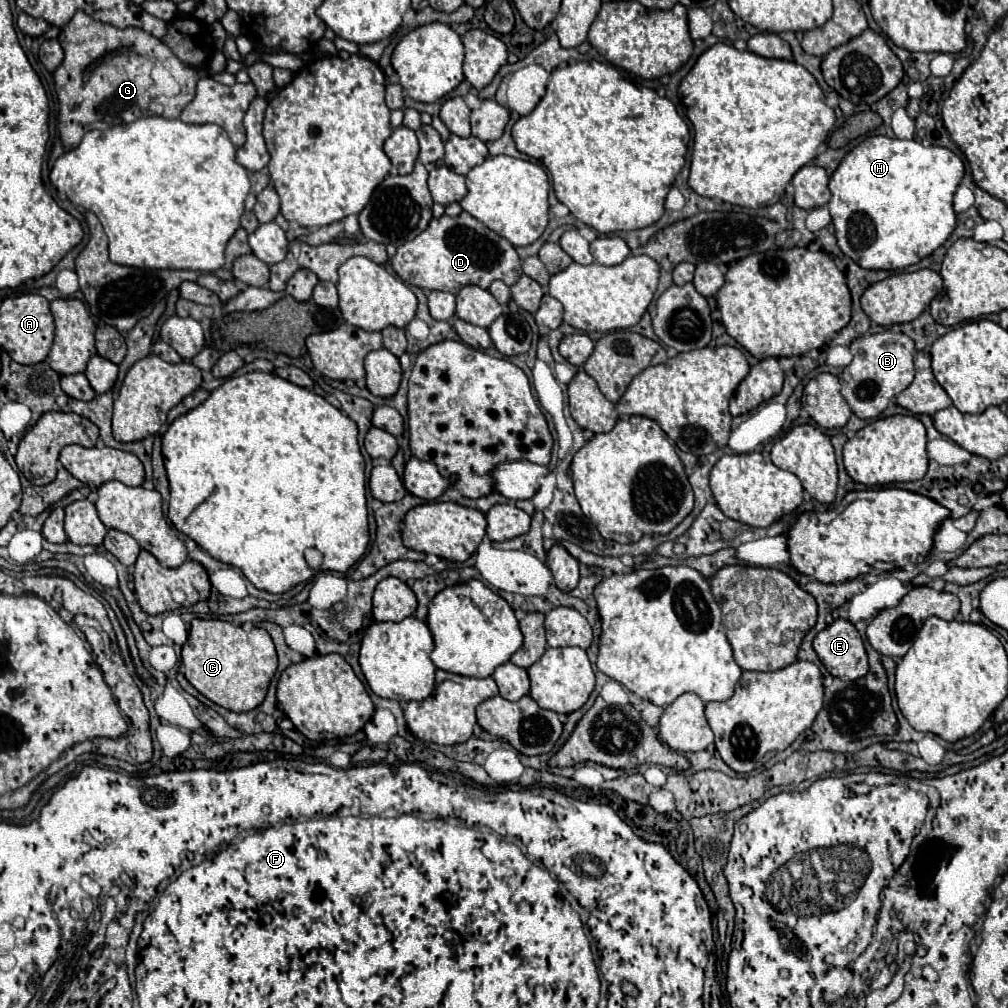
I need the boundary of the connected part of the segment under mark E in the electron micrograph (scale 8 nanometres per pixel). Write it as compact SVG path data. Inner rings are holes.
M839 618L821 630L813 640L813 648L835 678L857 680L869 672L863 638L849 620Z

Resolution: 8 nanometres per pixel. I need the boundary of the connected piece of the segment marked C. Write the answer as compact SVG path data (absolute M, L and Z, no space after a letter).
M195 618L189 638L183 644L181 662L191 686L211 702L231 712L249 712L265 700L269 682L277 670L277 652L269 632L263 628L251 628L247 632L223 620Z

